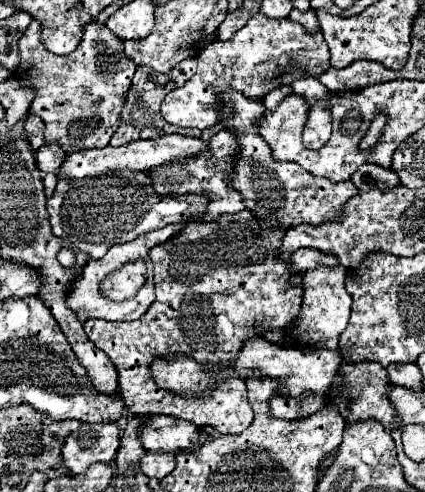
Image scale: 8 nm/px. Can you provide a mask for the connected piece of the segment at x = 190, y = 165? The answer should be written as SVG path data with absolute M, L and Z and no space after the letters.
M226 130L214 134L208 140L208 148L196 156L188 156L184 160L176 160L170 162L166 166L154 166L148 170L148 176L152 180L152 188L154 192L164 198L168 194L198 194L198 196L206 196L208 198L208 206L204 210L204 214L200 214L196 220L198 222L214 222L224 214L238 214L244 210L244 202L242 196L232 190L228 174L230 174L230 166L234 162L234 138L230 138L230 134L226 134Z

